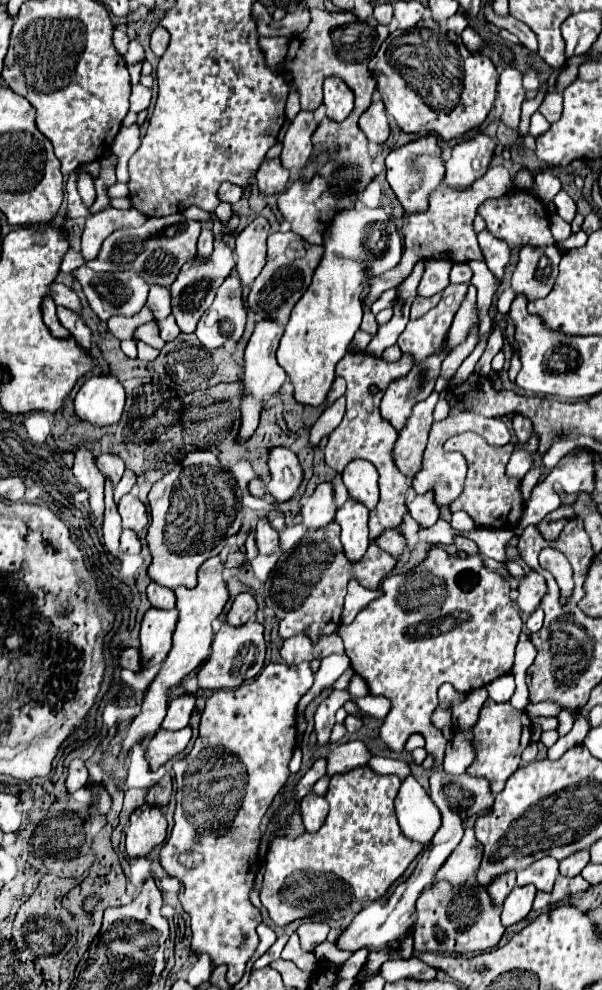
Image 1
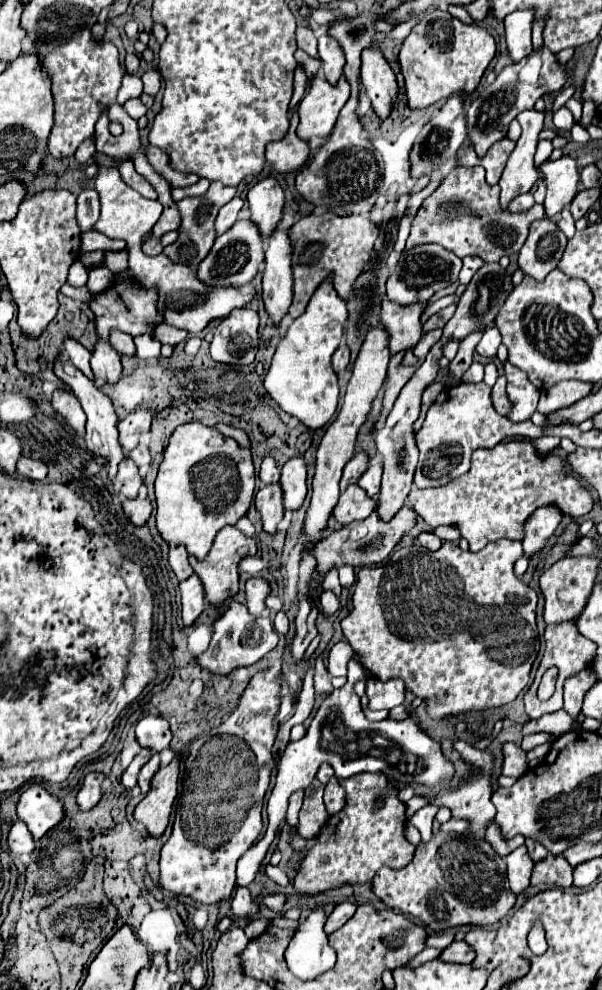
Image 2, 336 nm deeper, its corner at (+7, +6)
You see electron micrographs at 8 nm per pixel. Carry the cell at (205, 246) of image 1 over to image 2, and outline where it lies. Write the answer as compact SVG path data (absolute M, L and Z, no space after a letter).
M234 196L228 204L224 204L224 206L220 208L220 212L218 212L216 220L214 220L214 230L216 230L218 236L224 234L224 232L236 222L236 216L238 216L240 208L242 208L242 200L240 200L240 196Z

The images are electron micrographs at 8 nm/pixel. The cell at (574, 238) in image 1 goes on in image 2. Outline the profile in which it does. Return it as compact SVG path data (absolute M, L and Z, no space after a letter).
M568 206L554 218L554 222L556 222L556 226L564 232L564 236L566 238L572 238L574 236L574 232L576 232L576 228L574 228L574 218L572 218L572 214L570 214L570 210L568 210Z

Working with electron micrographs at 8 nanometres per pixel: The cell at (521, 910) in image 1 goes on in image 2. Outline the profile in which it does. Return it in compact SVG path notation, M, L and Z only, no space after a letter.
M524 846L516 848L510 856L506 856L506 862L508 862L510 890L514 894L524 892L530 886L530 874L534 868L534 862L530 860L530 856L526 856L526 848Z

